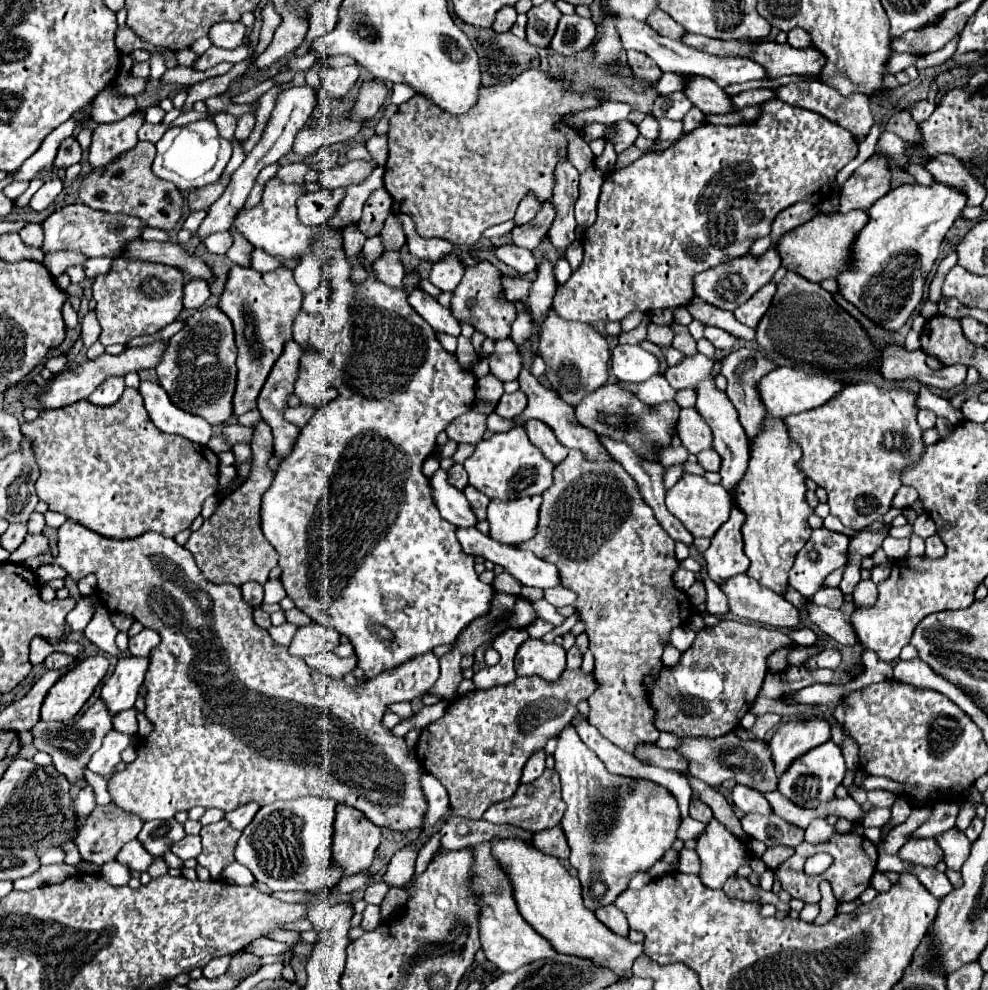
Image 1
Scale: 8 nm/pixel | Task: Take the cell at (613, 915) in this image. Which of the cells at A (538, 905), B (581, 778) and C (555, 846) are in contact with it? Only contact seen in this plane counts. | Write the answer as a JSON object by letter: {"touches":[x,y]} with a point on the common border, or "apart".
{"A":{"touches":[607,926]},"B":{"touches":[603,905]},"C":"apart"}

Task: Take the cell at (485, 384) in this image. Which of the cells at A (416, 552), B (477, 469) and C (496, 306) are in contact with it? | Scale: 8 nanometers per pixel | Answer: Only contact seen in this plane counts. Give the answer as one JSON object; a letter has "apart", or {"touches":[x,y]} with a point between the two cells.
{"A":{"touches":[474,390]},"B":"apart","C":"apart"}

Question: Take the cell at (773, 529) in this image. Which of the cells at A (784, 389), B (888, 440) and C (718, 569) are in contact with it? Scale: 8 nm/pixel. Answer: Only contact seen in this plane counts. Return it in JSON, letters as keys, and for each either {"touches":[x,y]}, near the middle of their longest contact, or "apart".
{"A":{"touches":[774,417]},"B":{"touches":[798,448]},"C":{"touches":[742,533]}}

